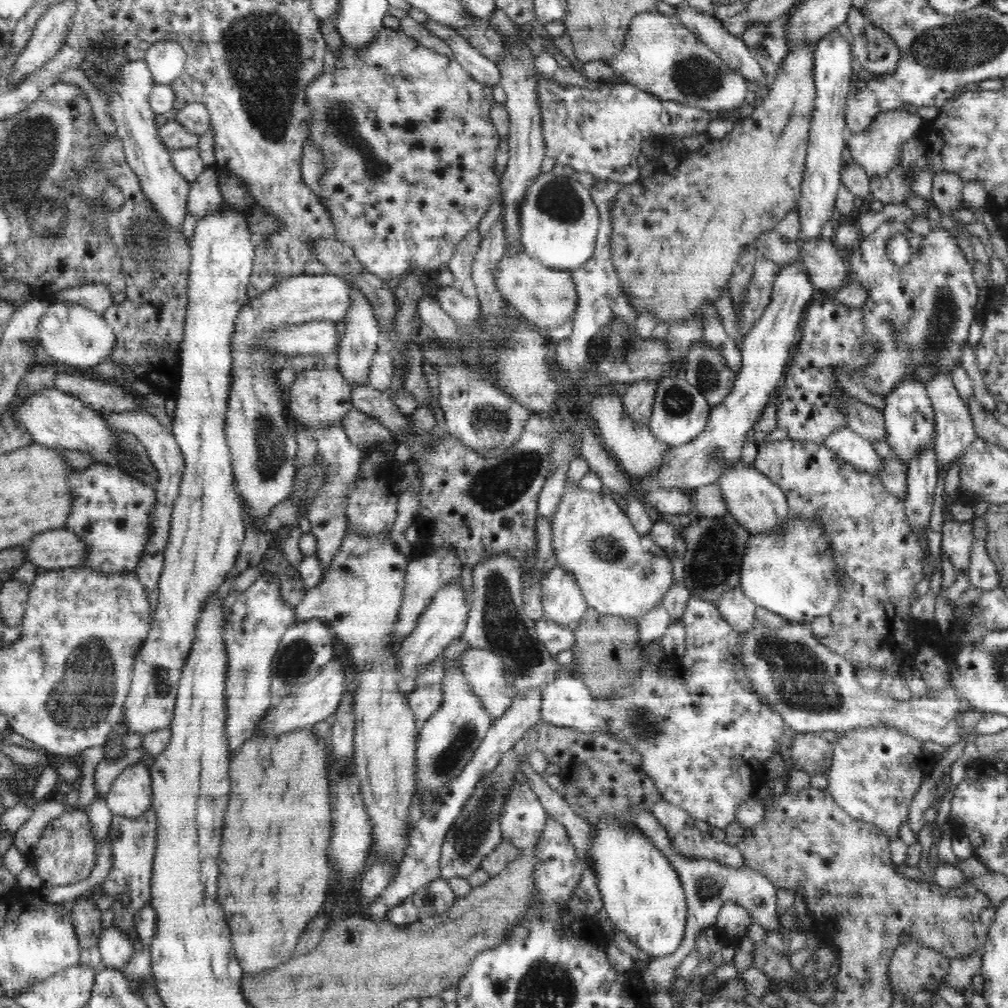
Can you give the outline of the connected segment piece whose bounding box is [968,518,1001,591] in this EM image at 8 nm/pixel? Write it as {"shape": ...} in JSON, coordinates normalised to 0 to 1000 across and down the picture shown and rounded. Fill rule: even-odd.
{"shape":[[[974,514],[965,517],[966,540],[964,540],[961,573],[964,582],[974,586],[982,586],[992,582],[992,571],[986,558],[981,554],[978,538],[980,526]]]}

